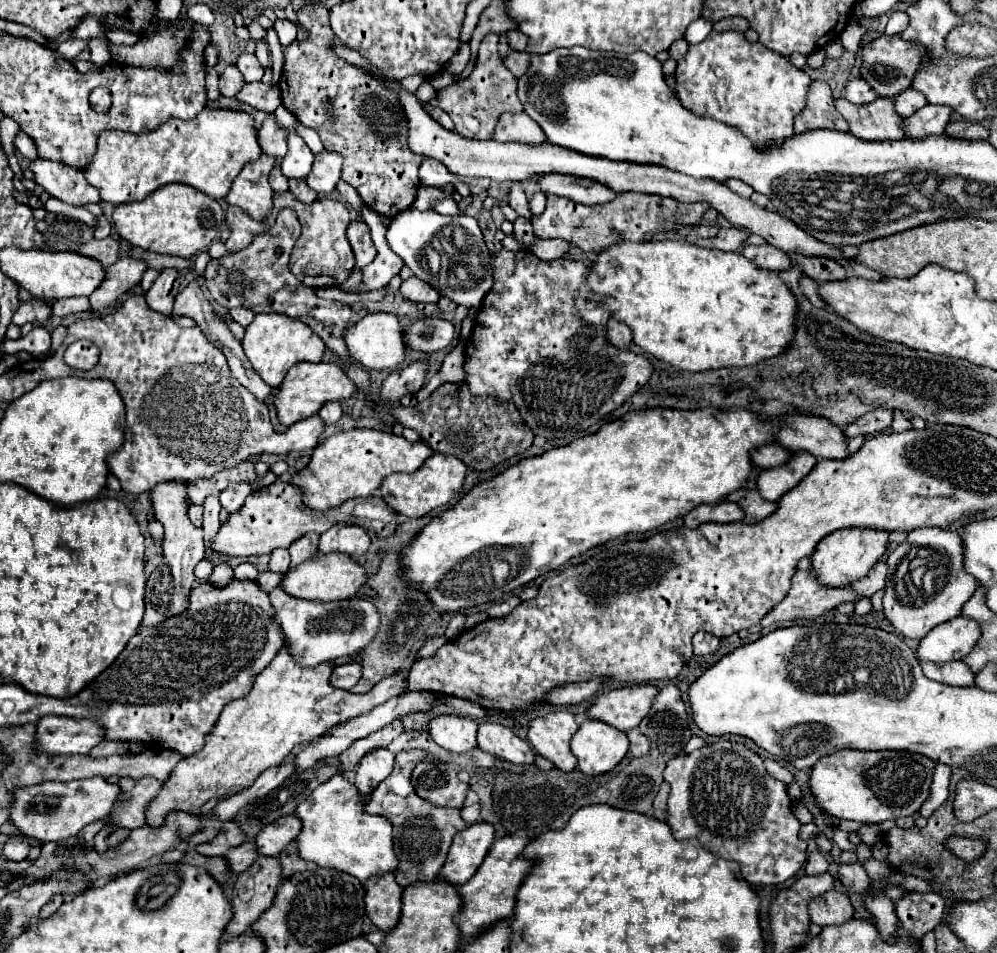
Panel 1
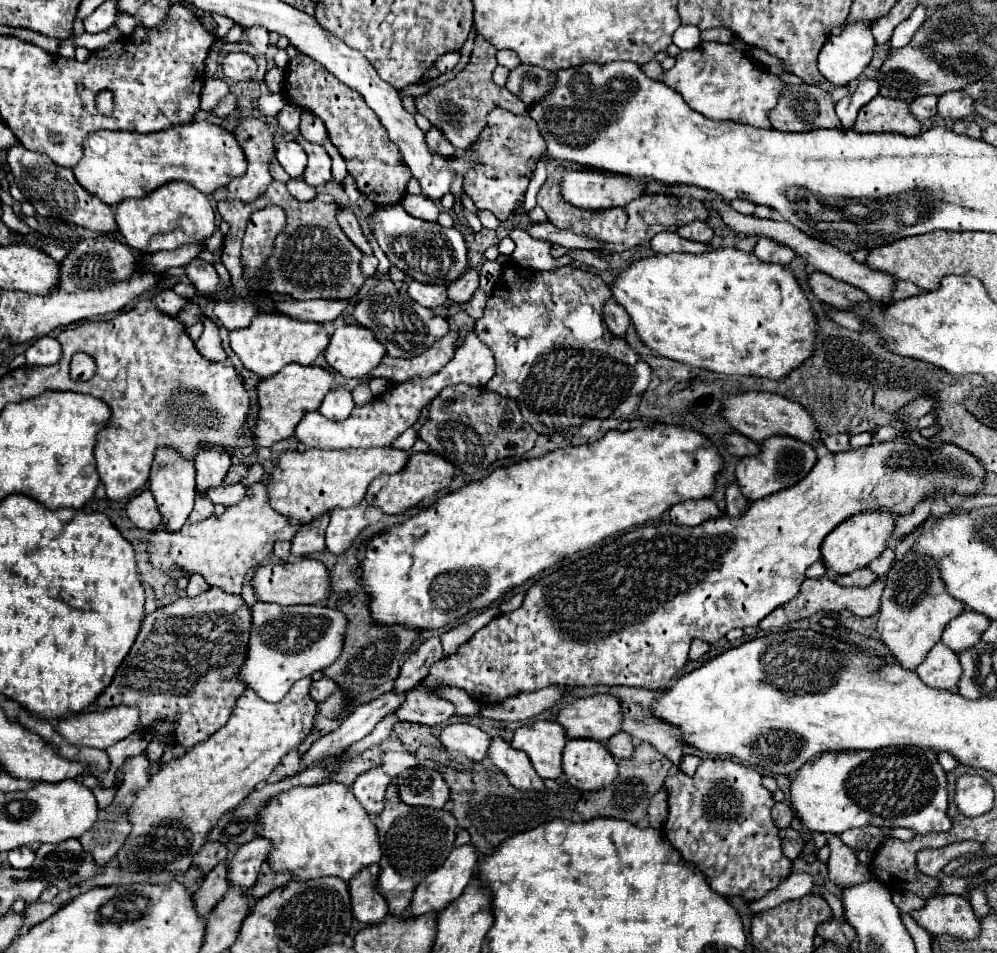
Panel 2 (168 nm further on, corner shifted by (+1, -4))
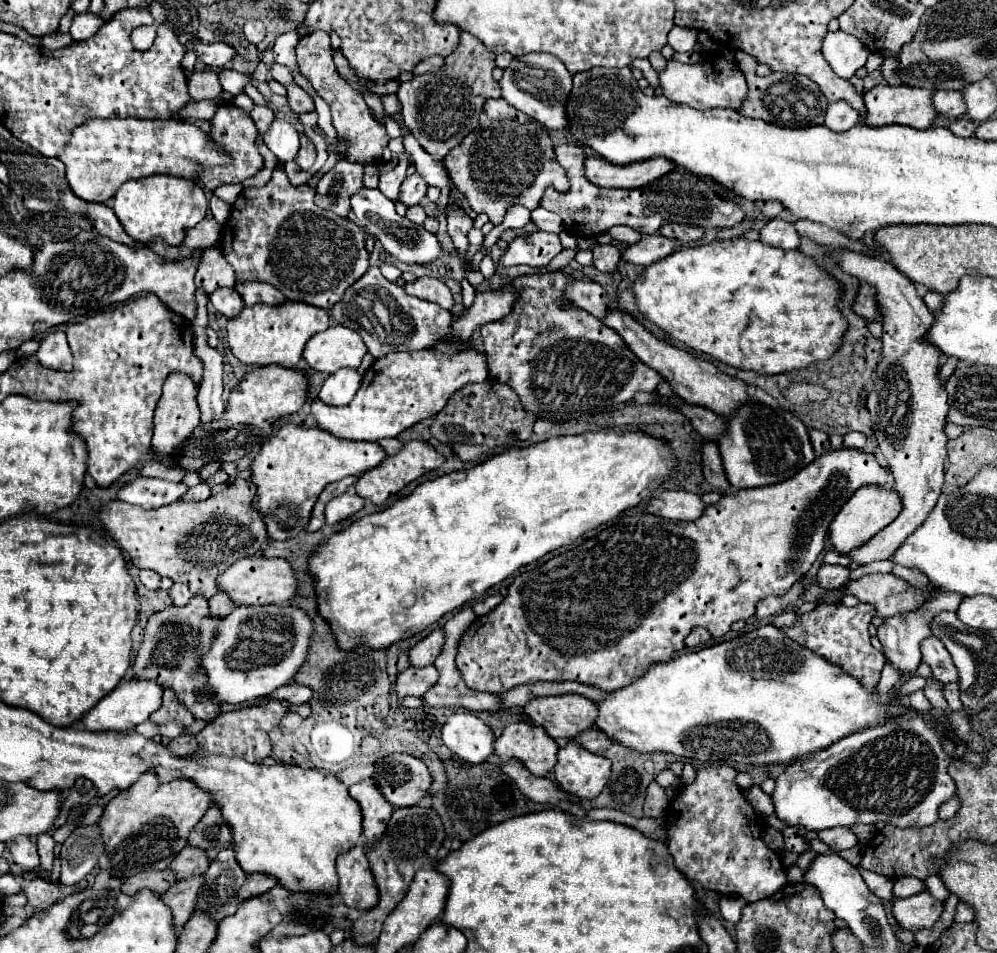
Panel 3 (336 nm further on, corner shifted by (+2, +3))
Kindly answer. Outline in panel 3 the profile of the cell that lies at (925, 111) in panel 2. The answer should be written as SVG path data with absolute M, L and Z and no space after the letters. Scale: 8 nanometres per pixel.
M936 90L932 96L932 106L938 114L948 116L948 118L958 118L966 112L962 94L954 90Z

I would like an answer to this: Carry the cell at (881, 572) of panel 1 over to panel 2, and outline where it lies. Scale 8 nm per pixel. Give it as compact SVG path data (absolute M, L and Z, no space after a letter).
M863 567L863 569L857 569L857 571L847 573L843 577L835 577L835 583L843 585L843 587L853 587L853 585L863 587L863 585L869 585L871 581L875 581L875 579L877 579L877 575L873 575L867 567Z

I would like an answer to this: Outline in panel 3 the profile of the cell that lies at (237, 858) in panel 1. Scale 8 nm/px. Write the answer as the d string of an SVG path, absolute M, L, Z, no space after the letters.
M204 876L186 878L186 880L180 880L176 886L172 886L168 892L162 894L162 900L172 908L176 928L186 924L188 918L192 916L202 886L206 886Z

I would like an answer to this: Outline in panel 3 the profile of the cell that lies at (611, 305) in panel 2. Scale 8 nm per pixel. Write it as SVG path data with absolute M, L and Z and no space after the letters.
M574 282L566 290L566 298L570 298L578 308L588 310L600 320L606 318L610 308L610 296L598 282Z

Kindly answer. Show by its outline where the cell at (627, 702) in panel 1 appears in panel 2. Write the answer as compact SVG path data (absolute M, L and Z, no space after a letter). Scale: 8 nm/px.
M593 695L567 703L557 711L557 721L567 733L567 739L607 741L621 729L619 701L611 695Z

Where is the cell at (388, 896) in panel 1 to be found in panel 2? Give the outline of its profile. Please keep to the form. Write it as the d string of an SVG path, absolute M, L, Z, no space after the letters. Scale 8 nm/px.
M373 863L355 873L347 883L351 893L353 917L357 917L357 921L365 925L375 925L387 915L387 901L383 901L383 897L379 897L377 891L377 873L379 865Z

